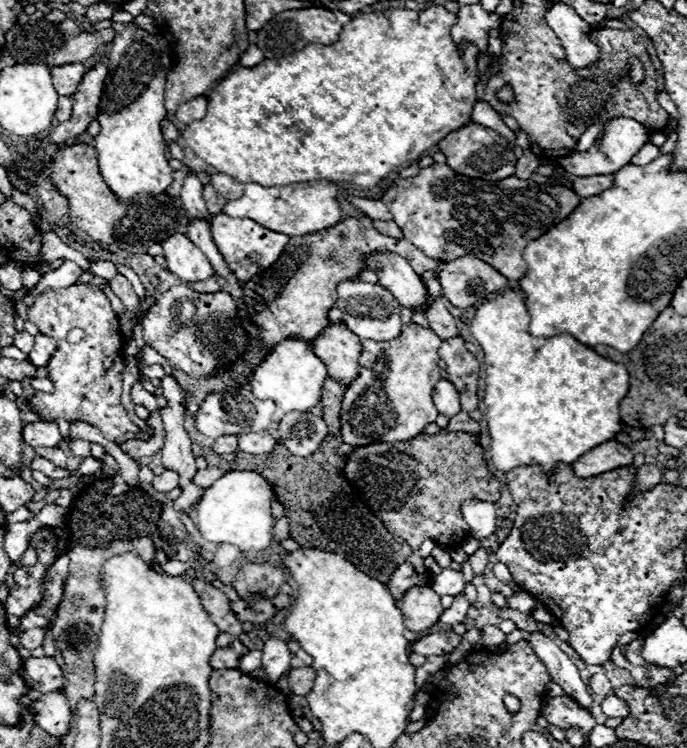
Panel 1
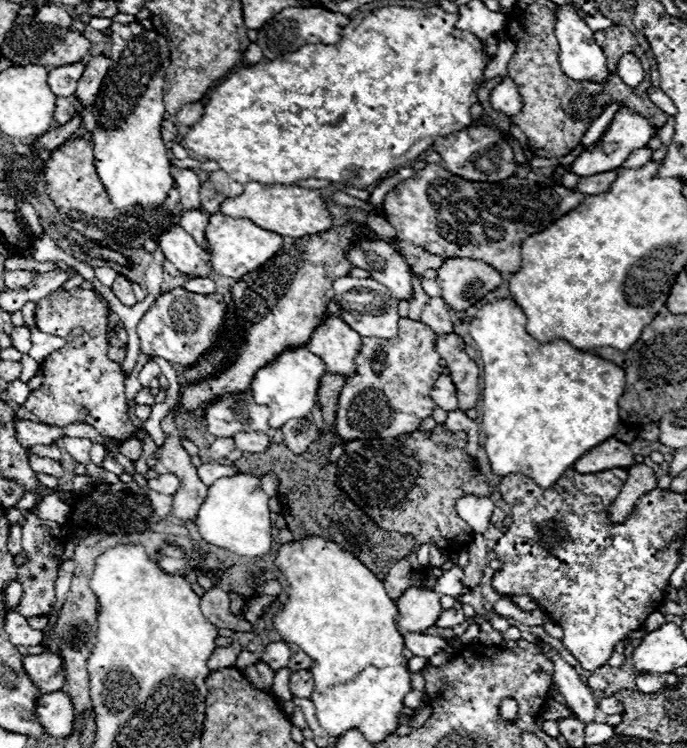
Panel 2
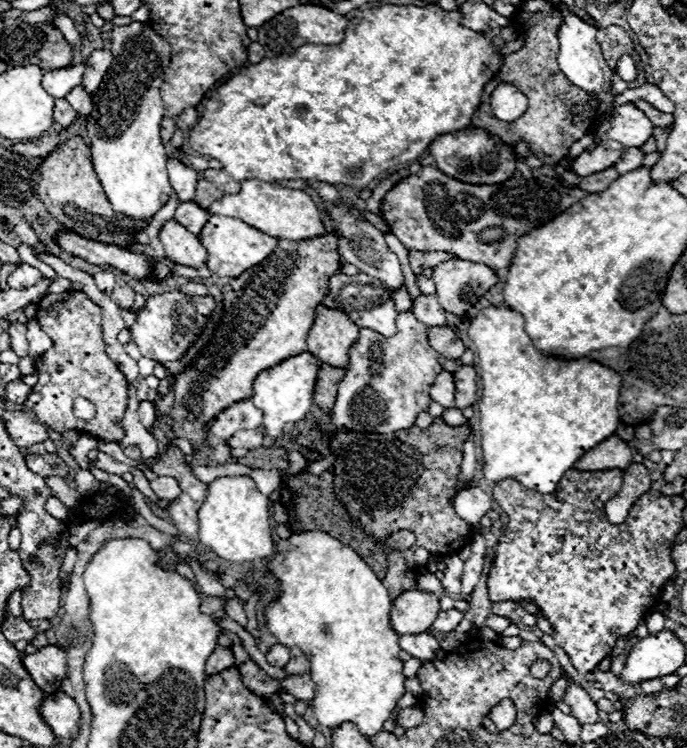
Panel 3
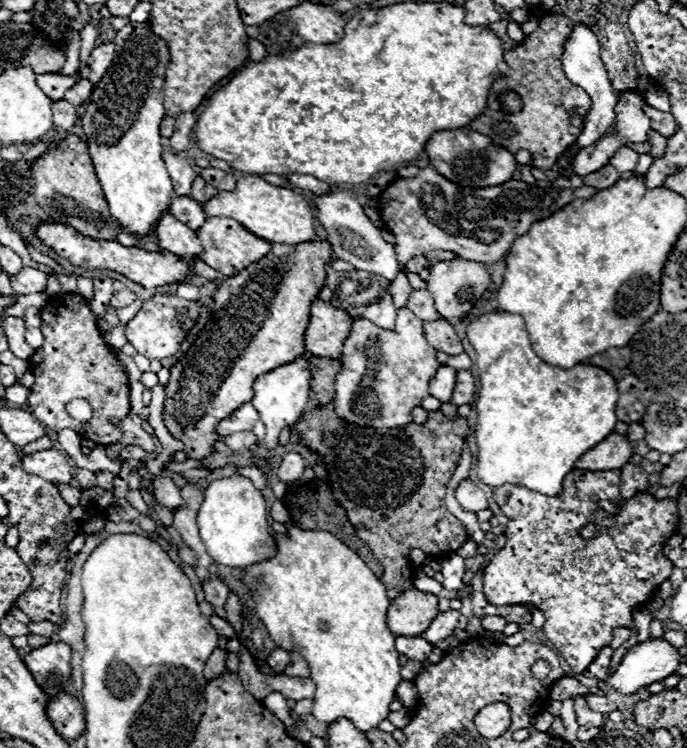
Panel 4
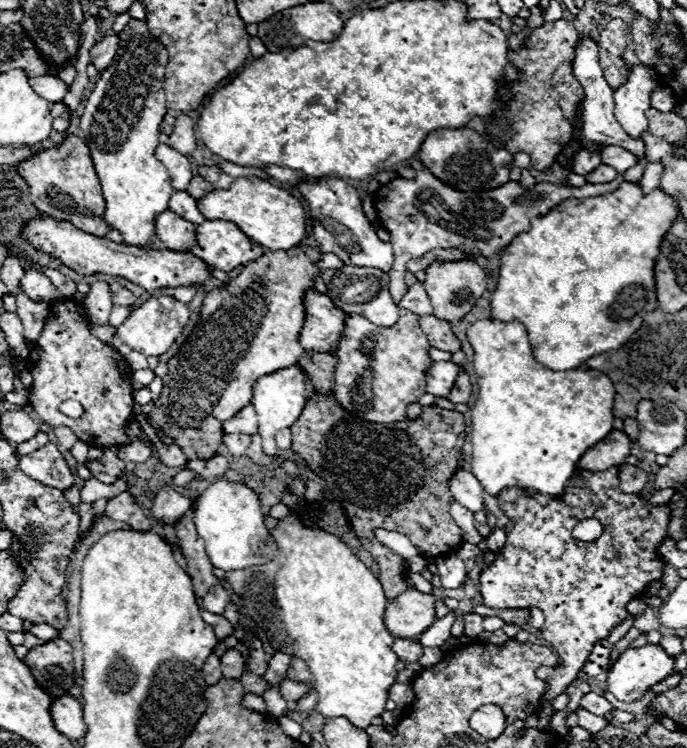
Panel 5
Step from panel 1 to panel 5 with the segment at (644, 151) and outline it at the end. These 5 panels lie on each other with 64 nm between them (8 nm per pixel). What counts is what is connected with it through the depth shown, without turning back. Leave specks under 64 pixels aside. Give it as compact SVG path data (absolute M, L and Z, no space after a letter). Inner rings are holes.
M610 146L610 148L602 150L602 162L616 168L618 172L626 172L628 168L632 168L638 162L638 158L620 146Z

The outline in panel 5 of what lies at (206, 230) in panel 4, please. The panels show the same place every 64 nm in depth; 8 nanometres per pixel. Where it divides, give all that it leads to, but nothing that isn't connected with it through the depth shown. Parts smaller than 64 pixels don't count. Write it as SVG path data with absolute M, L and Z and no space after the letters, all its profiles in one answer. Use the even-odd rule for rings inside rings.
M206 220L196 226L196 240L198 246L190 252L208 266L224 272L232 272L234 268L246 266L264 256L264 248L254 240L248 240L236 224L226 220Z

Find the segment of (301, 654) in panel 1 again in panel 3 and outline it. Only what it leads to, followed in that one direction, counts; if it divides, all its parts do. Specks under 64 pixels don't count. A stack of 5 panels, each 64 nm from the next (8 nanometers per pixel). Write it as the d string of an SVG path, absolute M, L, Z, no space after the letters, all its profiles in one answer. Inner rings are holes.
M290 648L290 656L292 656L292 660L284 668L288 674L302 674L302 672L310 670L310 662L300 648Z

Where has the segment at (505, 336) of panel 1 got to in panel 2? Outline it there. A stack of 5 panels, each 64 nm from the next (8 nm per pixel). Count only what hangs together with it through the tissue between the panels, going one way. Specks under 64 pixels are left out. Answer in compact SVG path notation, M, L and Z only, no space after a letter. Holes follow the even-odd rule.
M502 298L482 306L470 322L470 336L474 338L484 362L484 448L494 474L506 476L510 472L522 472L540 488L550 488L582 454L618 432L618 400L626 388L626 374L618 364L600 360L600 356L590 352L582 352L566 340L540 344L526 332L526 316L512 298Z

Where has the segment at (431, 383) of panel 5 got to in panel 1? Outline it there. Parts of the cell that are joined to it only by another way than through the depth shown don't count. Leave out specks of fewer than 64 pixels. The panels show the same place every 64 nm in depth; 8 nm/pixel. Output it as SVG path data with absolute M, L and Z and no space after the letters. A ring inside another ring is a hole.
M440 380L432 392L434 396L434 404L438 408L440 414L444 414L446 418L452 418L454 414L458 414L462 408L460 408L460 398L458 398L458 392L454 388L452 382L448 380Z

